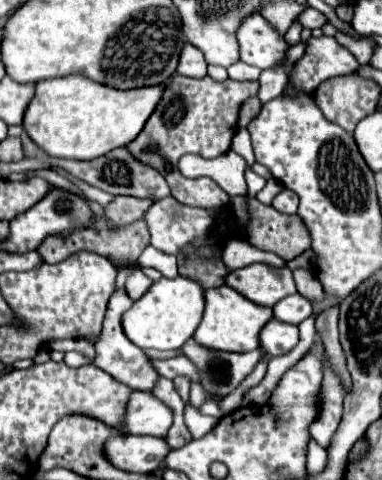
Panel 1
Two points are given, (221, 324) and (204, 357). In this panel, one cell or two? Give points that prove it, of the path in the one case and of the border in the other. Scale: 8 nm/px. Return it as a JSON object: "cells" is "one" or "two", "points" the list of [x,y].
{"cells":"two","points":[[193,337],[199,345],[219,351],[247,353],[260,349]]}

